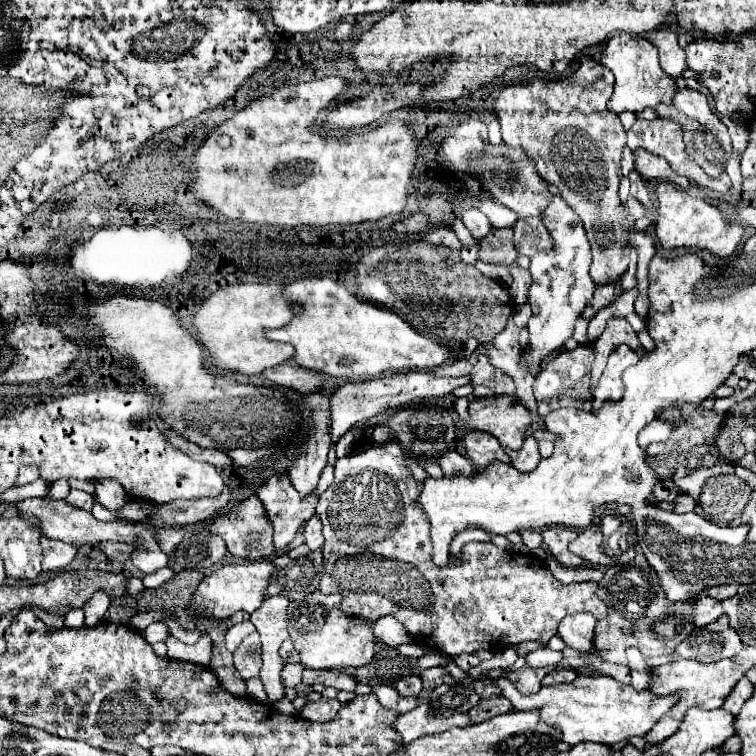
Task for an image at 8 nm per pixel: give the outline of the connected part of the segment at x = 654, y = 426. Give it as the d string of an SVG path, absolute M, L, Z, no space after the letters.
M654 421L654 423L648 423L640 433L638 433L638 445L640 447L648 447L650 443L654 441L666 441L668 435L670 435L672 427L662 423L662 421Z

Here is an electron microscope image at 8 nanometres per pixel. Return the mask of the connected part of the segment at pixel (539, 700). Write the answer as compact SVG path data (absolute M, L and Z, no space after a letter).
M578 675L574 683L542 687L538 693L530 695L520 693L508 679L494 679L494 685L500 689L500 695L512 703L514 711L540 711L540 721L558 729L562 733L562 741L568 745L582 741L612 745L632 735L642 737L652 727L652 723L656 723L656 719L660 719L676 703L676 695L656 697L648 689L638 693L632 689L632 685L622 685L604 675Z

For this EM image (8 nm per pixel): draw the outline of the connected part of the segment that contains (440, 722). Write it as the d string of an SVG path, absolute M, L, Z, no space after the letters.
M422 703L416 709L398 715L396 721L392 723L392 727L398 731L400 741L404 745L412 743L422 735L434 735L450 727L464 727L464 725L468 725L466 713L454 713L452 717L438 717L434 713L428 713L428 703Z

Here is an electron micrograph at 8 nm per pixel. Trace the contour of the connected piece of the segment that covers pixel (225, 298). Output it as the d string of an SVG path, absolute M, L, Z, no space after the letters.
M238 283L222 287L210 293L206 299L194 305L192 327L202 343L204 353L210 357L218 371L228 371L234 375L254 377L260 371L280 365L292 357L292 347L276 343L264 337L264 327L282 327L290 321L292 311L280 295L280 283Z

